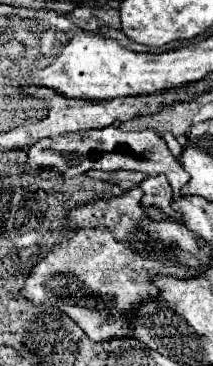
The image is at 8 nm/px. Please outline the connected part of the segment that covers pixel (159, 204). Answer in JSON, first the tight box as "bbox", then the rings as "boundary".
{"bbox":[139,174,183,220],"boundary":[[[163,174],[147,178],[139,188],[143,190],[143,200],[141,200],[143,208],[157,208],[175,220],[183,220],[183,214],[173,210],[173,192]]]}

